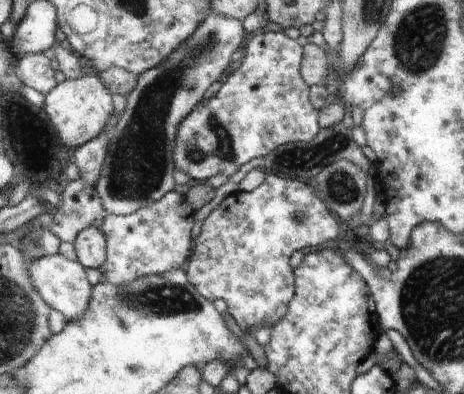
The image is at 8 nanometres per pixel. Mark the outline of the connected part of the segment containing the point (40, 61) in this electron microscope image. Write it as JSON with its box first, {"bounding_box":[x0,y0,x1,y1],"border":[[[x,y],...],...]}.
{"bounding_box":[19,53,59,97],"border":[[[43,53],[29,54],[19,60],[23,83],[47,97],[59,84],[52,61]]]}

